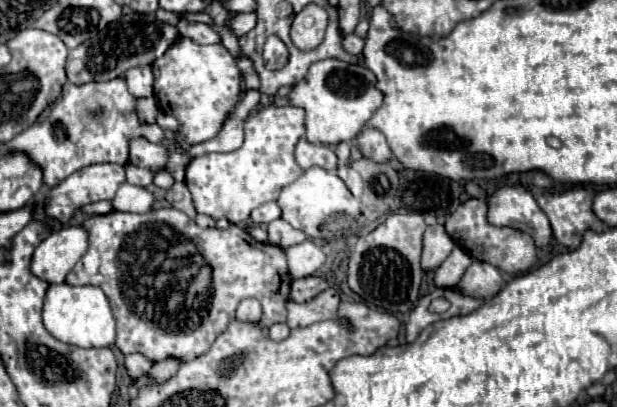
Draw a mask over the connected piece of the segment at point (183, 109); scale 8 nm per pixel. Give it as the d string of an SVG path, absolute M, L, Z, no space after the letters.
M181 37L153 63L153 75L155 97L163 111L179 121L177 133L187 145L213 139L239 103L239 69L223 45L197 45Z

